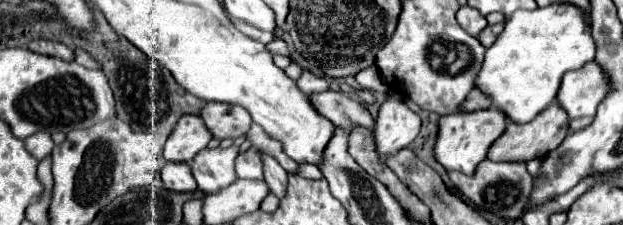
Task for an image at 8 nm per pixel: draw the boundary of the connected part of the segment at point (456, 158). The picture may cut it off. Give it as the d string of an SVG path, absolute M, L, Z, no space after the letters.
M487 108L477 112L457 112L439 120L439 136L435 142L435 156L447 170L459 170L471 176L479 162L487 158L491 144L505 132L507 116L499 108Z

